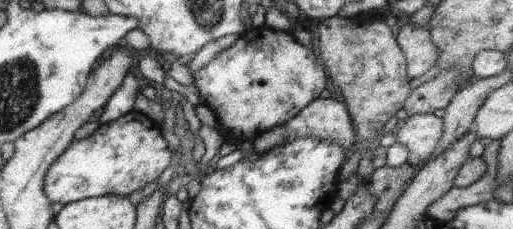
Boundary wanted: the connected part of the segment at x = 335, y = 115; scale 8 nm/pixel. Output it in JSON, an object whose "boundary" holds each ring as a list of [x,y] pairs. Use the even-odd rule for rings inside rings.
{"boundary":[[[325,95],[317,98],[311,102],[306,109],[302,110],[292,121],[287,124],[276,126],[274,129],[260,134],[254,138],[254,148],[258,155],[276,148],[276,146],[284,146],[288,142],[294,142],[296,138],[306,138],[306,136],[312,136],[312,138],[318,138],[318,140],[326,140],[326,142],[334,142],[334,144],[340,144],[344,148],[344,152],[348,152],[348,148],[354,144],[354,126],[352,126],[352,120],[350,120],[351,114],[348,114],[346,106],[338,100],[332,100],[332,97]]]}

